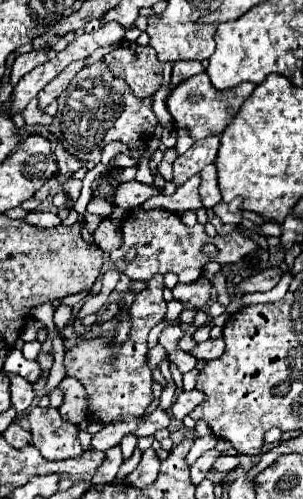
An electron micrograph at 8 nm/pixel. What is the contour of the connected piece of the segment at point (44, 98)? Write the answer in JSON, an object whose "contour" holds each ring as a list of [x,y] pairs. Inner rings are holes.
{"contour":[[[74,61],[70,67],[66,67],[62,73],[58,73],[58,77],[54,81],[50,81],[50,85],[46,85],[46,89],[42,89],[42,93],[38,93],[38,109],[42,113],[68,87],[68,83],[82,69],[82,65],[84,65],[84,61]]]}

